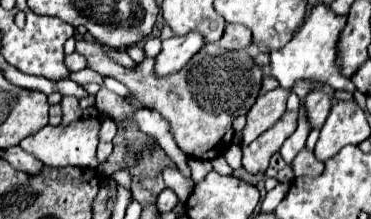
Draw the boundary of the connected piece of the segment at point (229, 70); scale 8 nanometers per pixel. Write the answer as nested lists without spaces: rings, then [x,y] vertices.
[[[78,38],[76,42],[76,52],[88,58],[88,68],[92,68],[94,72],[102,76],[114,76],[124,86],[128,86],[130,96],[140,102],[140,106],[160,112],[160,116],[168,120],[176,144],[190,158],[198,160],[212,160],[216,156],[222,156],[226,148],[230,148],[234,138],[232,120],[240,114],[246,114],[260,94],[262,68],[252,62],[246,50],[228,52],[222,50],[218,44],[206,44],[178,74],[170,74],[166,78],[154,76],[152,58],[146,58],[144,62],[136,64],[136,68],[124,68],[112,62],[104,54],[102,46],[98,46],[96,42],[86,42],[82,38]]]

